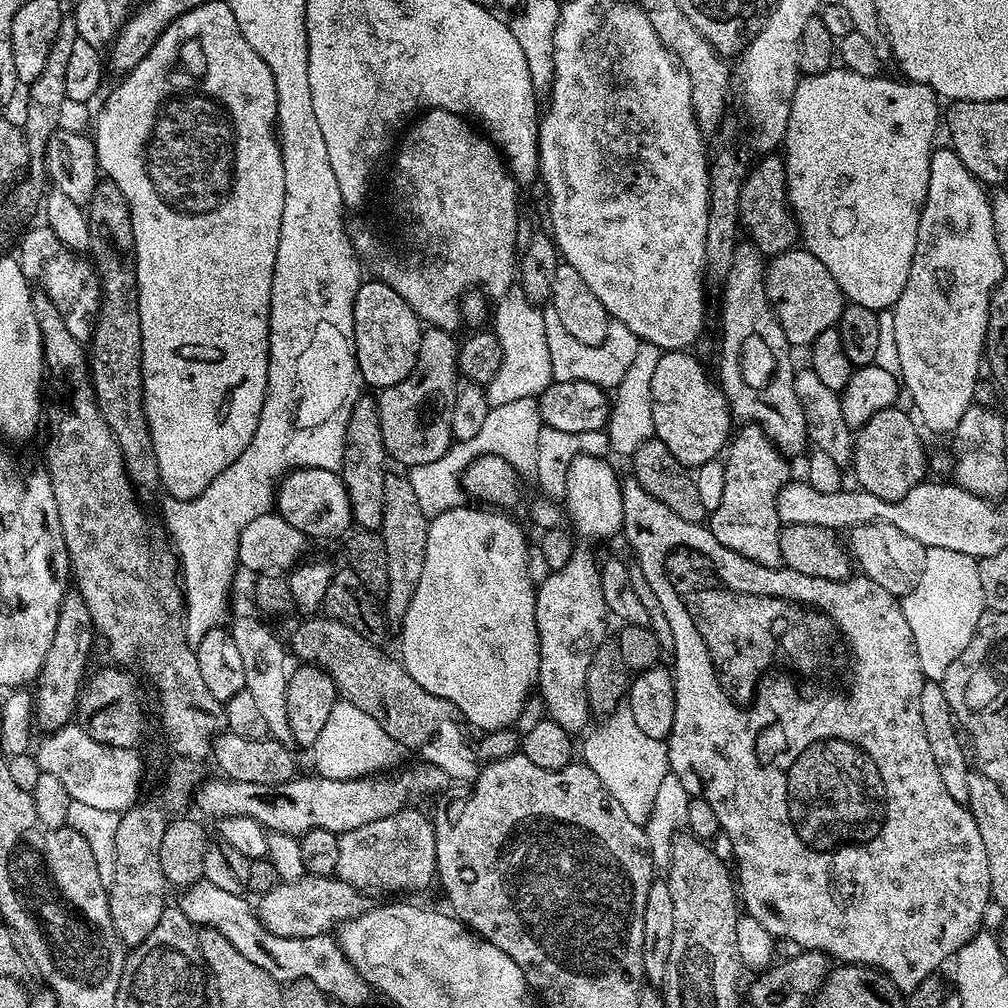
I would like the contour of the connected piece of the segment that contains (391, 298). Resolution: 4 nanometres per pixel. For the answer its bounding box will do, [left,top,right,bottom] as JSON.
[353,278,422,390]

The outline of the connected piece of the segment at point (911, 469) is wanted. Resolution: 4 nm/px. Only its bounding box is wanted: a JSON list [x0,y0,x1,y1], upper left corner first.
[850,406,930,500]

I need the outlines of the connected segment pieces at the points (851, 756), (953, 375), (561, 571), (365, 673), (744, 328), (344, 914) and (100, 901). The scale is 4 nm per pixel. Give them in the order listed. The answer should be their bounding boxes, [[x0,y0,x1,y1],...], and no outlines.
[[620,478,992,994],[891,147,1006,433],[536,550,610,734],[288,616,459,751],[718,242,810,458],[259,874,370,938],[32,819,110,932]]

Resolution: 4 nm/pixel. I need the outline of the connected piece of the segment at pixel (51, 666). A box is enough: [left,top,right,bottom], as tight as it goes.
[34,590,94,730]

